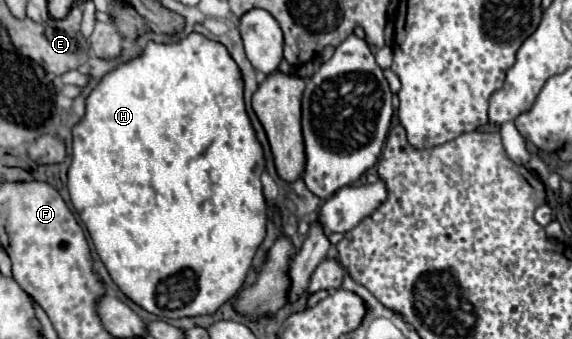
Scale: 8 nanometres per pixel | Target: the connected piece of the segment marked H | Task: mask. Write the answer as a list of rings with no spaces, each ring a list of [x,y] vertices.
[[[198,33],[188,35],[186,39],[174,45],[148,43],[142,57],[126,65],[120,65],[98,83],[98,87],[86,99],[86,117],[72,129],[74,145],[72,145],[72,165],[68,169],[68,191],[72,205],[76,207],[82,223],[86,225],[90,239],[96,247],[96,253],[104,263],[104,267],[108,269],[112,281],[118,285],[118,289],[130,301],[134,301],[148,313],[156,315],[158,319],[168,321],[168,319],[216,313],[244,285],[246,275],[252,267],[252,259],[266,237],[268,215],[260,183],[260,175],[266,167],[266,161],[244,109],[242,87],[244,85],[240,81],[240,69],[236,69],[236,63],[220,43],[208,41]]]

